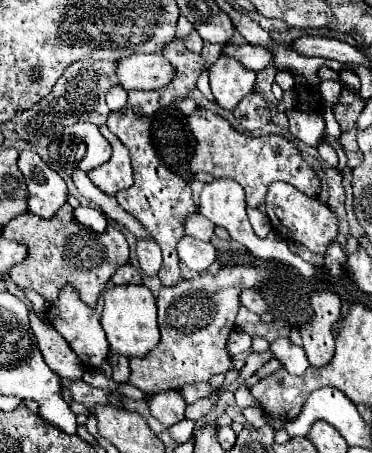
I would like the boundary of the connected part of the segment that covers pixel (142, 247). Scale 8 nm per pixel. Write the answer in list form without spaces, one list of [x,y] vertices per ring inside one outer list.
[[[138,240],[138,260],[140,260],[140,268],[144,270],[144,274],[148,276],[156,276],[162,264],[162,254],[160,254],[160,246],[154,240]]]

